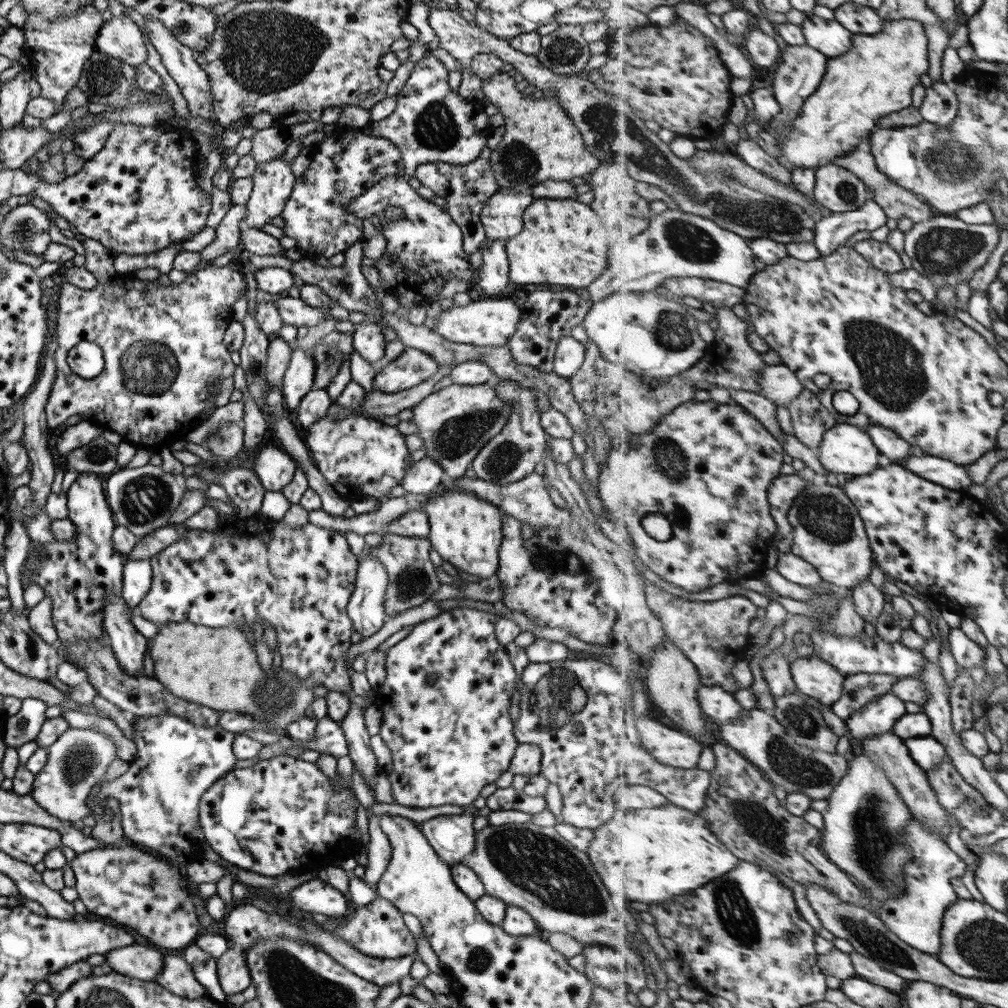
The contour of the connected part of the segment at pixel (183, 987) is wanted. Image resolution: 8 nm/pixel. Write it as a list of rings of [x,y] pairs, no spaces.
[[[164,952],[162,971],[154,978],[159,986],[177,997],[197,999],[210,997],[204,988],[194,979],[191,967],[178,952]]]

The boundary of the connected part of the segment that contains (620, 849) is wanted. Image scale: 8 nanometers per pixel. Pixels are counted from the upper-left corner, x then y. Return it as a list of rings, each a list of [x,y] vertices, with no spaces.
[[[674,804],[651,809],[616,810],[609,820],[593,830],[593,834],[585,854],[600,881],[616,901],[617,898],[625,898],[627,894],[641,908],[653,902],[665,902],[675,896],[689,894],[691,890],[705,886],[713,878],[735,870],[741,862],[718,835],[715,836],[706,818]]]

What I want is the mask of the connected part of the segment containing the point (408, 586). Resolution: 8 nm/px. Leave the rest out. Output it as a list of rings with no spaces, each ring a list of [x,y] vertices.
[[[384,534],[383,541],[375,548],[365,547],[363,553],[383,565],[387,573],[387,590],[383,612],[386,616],[405,612],[407,608],[415,608],[431,600],[433,593],[439,589],[437,575],[428,556],[430,542],[428,538],[399,536],[397,534]]]

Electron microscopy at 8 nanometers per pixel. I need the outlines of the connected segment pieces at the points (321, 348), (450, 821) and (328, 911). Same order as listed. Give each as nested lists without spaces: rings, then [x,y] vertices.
[[[331,331],[326,334],[311,353],[314,364],[313,386],[325,389],[337,374],[340,363],[352,353],[352,332]]]
[[[466,812],[458,815],[439,815],[420,824],[421,834],[435,854],[449,866],[466,857],[474,845],[473,817]]]
[[[318,877],[296,886],[290,897],[294,905],[305,913],[317,912],[334,920],[346,917],[351,911],[345,895]]]

